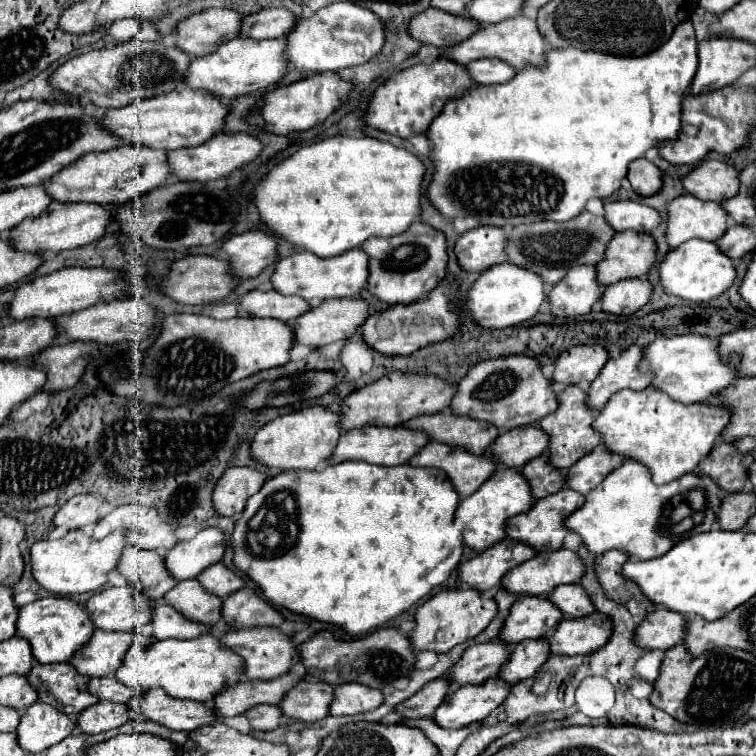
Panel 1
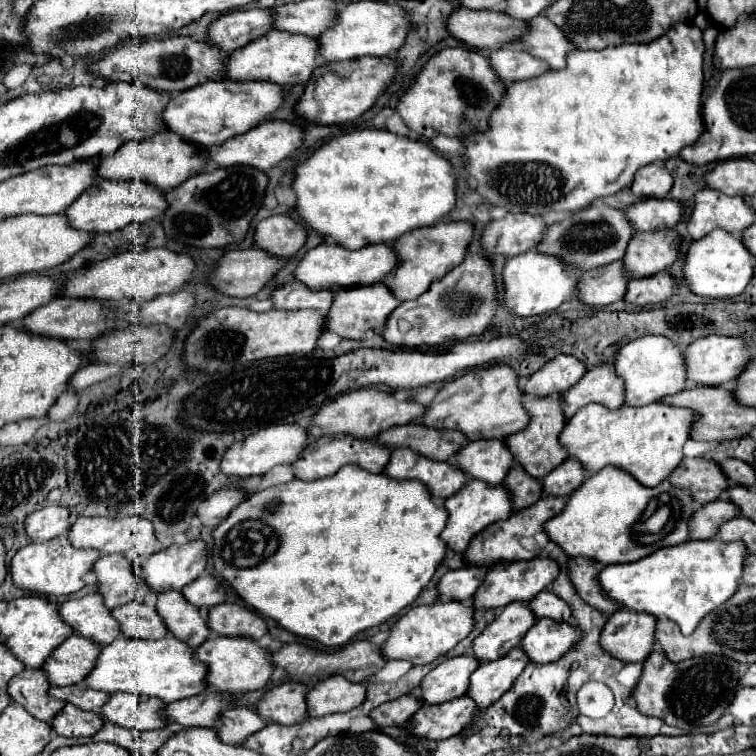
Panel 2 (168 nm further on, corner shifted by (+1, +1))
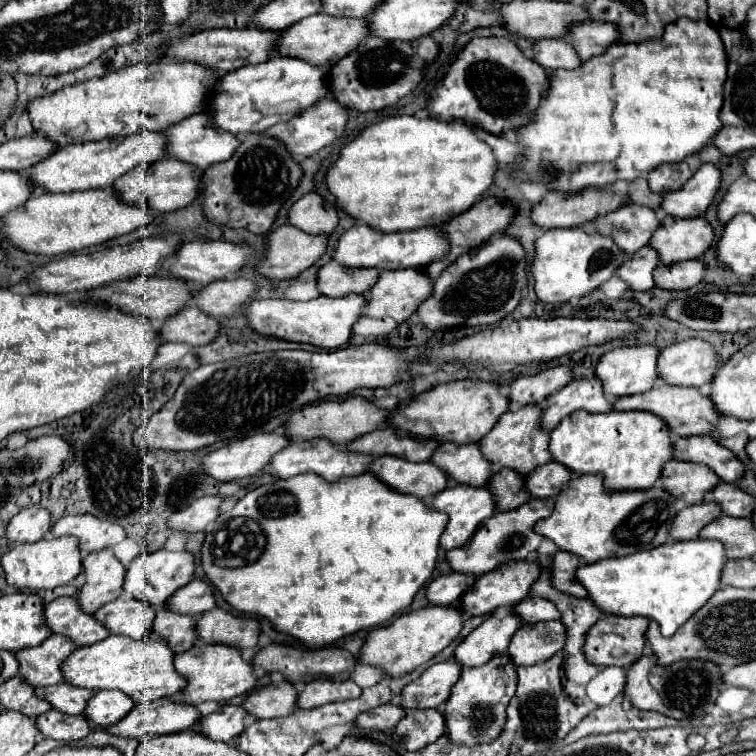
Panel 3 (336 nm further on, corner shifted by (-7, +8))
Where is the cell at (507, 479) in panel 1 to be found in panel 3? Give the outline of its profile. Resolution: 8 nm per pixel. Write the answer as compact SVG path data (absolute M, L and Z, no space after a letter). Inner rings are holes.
M453 484L435 496L431 500L431 506L435 506L435 510L441 510L449 516L447 528L441 536L441 548L445 548L445 550L463 546L473 536L477 526L495 514L495 498L491 496L491 490L487 486L477 488L477 486L469 486L469 484Z

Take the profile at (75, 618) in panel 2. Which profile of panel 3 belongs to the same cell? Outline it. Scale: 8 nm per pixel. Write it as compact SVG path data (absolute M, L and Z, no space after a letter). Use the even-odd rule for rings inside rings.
M63 596L45 606L45 618L55 634L65 634L79 646L105 640L111 632L93 614L85 612L73 596Z

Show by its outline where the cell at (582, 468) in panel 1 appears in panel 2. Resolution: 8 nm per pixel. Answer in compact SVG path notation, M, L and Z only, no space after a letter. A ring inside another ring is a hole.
M567 459L559 467L555 467L549 475L543 477L543 493L547 495L571 495L583 483L583 467L579 463Z

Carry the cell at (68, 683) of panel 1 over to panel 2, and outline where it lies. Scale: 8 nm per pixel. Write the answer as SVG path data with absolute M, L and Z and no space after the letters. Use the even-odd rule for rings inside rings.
M21 671L7 685L7 693L13 703L25 707L25 711L31 713L35 719L49 723L55 713L65 707L61 701L47 695L49 687L51 685L47 683L43 671Z

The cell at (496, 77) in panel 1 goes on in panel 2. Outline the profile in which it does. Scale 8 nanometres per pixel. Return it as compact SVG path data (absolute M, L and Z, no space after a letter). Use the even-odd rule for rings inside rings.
M501 47L497 51L491 51L489 63L507 85L513 81L543 75L545 71L549 71L547 63L543 63L541 59L535 59L531 53L517 47Z

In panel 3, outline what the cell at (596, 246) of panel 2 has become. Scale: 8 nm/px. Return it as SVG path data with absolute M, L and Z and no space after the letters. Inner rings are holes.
M627 202L617 210L597 216L581 228L587 234L609 236L625 254L635 254L639 248L647 246L657 224L659 220L651 208Z

